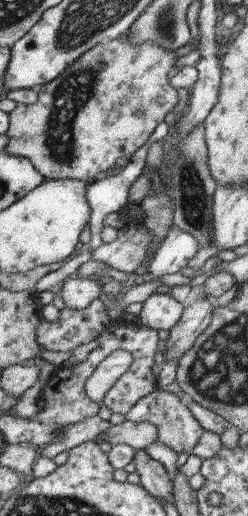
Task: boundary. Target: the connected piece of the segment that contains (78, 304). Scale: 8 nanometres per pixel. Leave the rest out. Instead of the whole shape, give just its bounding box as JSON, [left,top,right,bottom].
[61,278,103,309]

